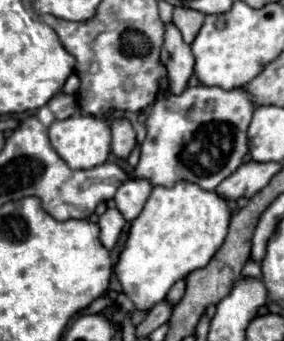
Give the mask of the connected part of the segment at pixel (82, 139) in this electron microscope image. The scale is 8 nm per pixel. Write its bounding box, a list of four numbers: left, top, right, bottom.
[50,114,110,168]

